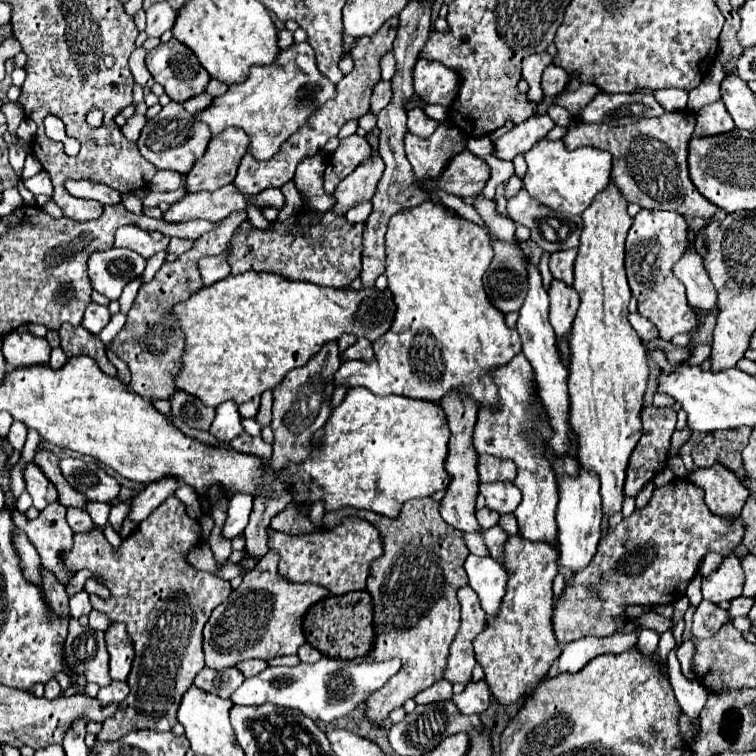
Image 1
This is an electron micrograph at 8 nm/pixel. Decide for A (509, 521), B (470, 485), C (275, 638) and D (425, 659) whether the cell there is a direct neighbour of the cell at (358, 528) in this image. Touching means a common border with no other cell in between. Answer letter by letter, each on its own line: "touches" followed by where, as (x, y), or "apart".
A: apart
B: apart
C: touches (296, 581)
D: touches (379, 536)

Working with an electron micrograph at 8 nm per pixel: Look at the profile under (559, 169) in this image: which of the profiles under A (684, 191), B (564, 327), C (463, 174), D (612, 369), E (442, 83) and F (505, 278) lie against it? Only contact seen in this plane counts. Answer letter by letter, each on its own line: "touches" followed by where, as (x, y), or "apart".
A: touches (592, 147)
B: apart
C: apart
D: touches (595, 196)
E: apart
F: apart

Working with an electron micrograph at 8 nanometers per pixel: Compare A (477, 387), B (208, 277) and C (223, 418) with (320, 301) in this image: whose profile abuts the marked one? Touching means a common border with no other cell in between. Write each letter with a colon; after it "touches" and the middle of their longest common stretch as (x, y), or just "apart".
A: touches (393, 317)
B: touches (216, 281)
C: touches (233, 402)

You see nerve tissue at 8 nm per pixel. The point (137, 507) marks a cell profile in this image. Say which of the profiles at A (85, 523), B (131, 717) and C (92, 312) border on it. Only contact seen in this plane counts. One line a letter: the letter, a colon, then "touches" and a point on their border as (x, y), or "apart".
A: apart
B: touches (154, 509)
C: apart

